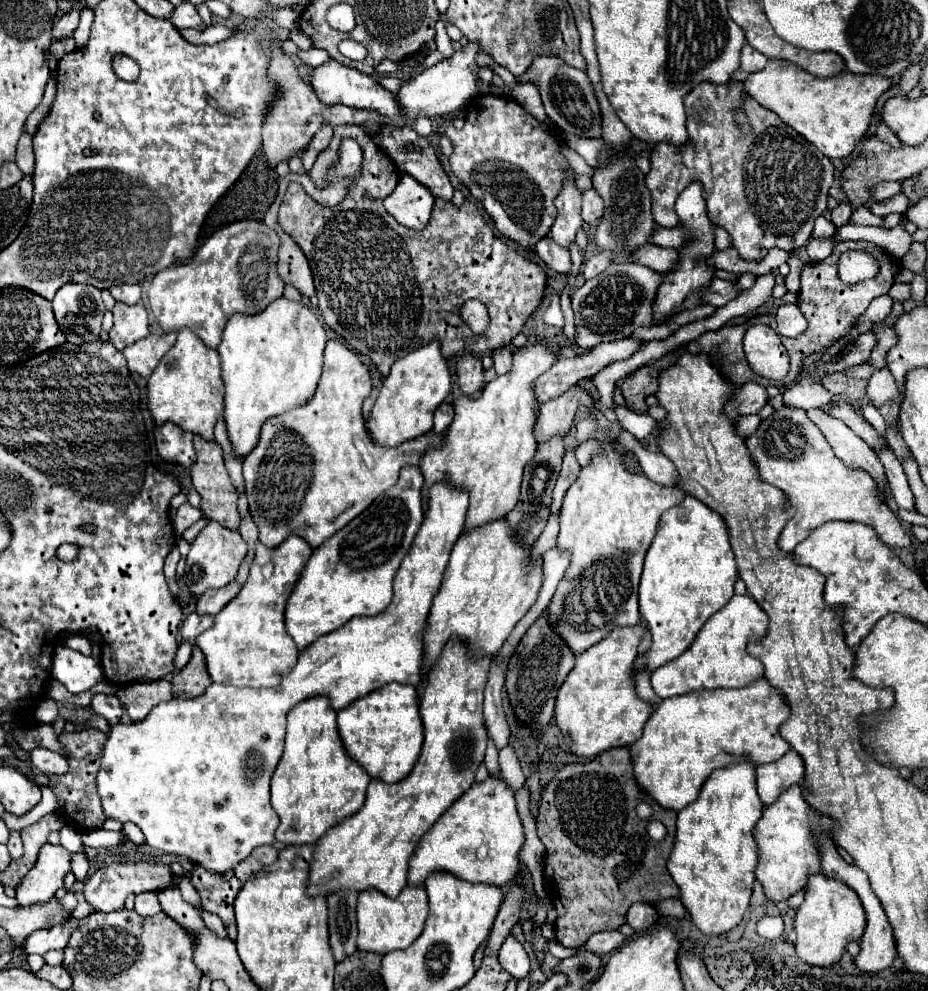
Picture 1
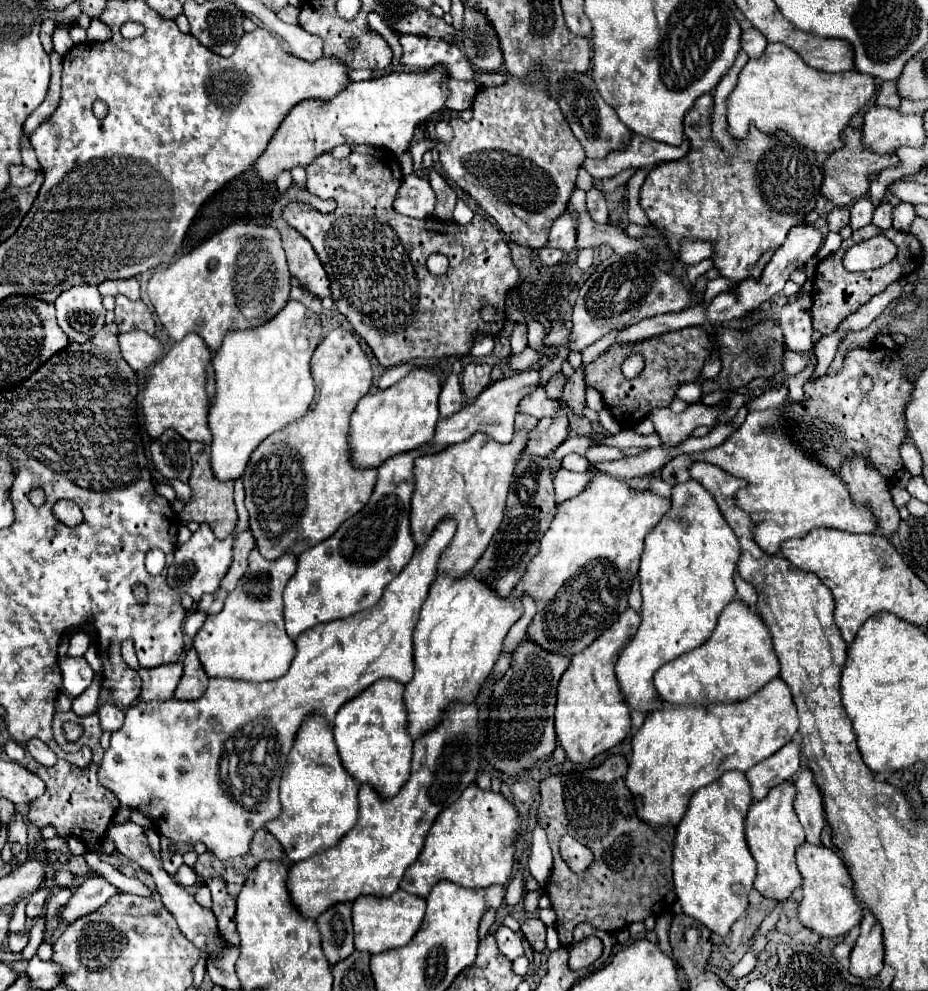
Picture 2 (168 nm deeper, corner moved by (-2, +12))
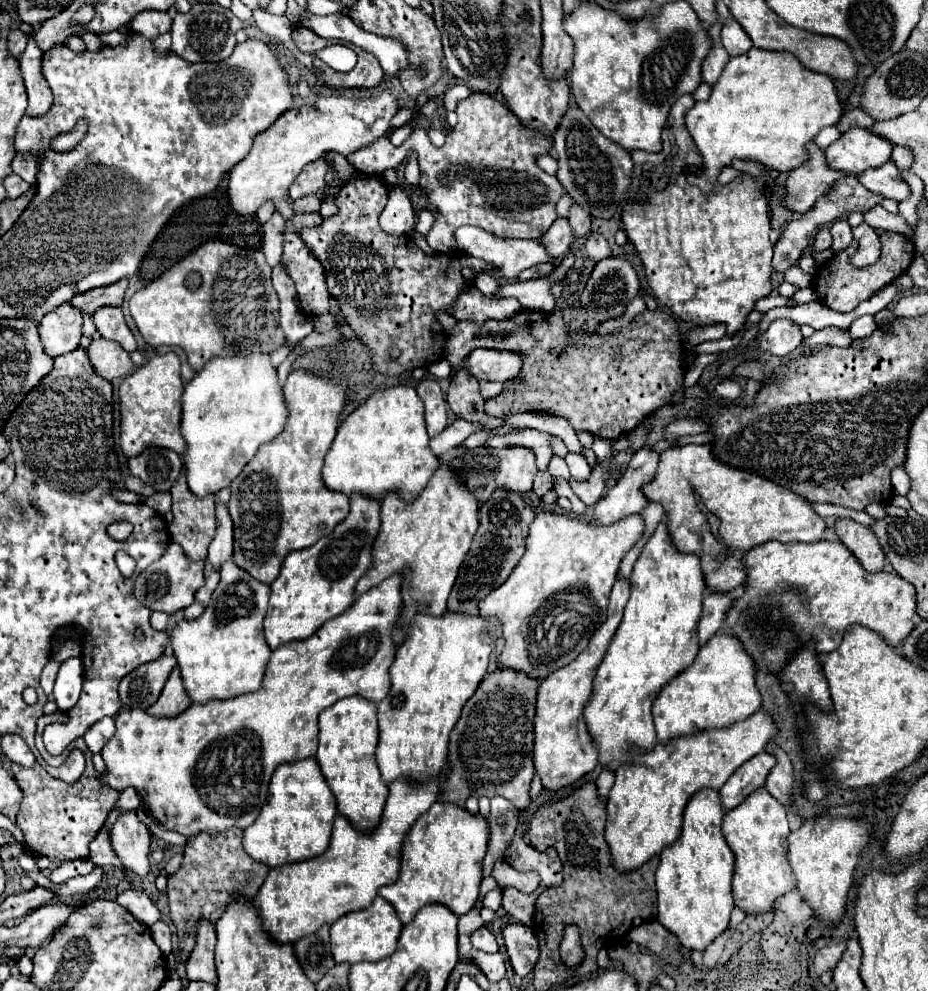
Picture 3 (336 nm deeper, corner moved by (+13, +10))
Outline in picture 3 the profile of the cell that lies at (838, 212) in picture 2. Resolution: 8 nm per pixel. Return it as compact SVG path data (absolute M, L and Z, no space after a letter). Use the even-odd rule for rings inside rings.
M821 228L815 236L815 242L813 242L813 252L821 252L821 250L827 250L831 246L831 234L827 228Z

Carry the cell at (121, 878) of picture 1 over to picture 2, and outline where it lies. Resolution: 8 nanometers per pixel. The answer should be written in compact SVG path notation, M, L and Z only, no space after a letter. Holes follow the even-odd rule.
M94 874L88 876L72 894L70 902L62 908L60 916L66 922L74 922L80 916L86 916L94 910L98 910L100 906L104 906L114 894L118 894L116 886L112 886L106 878Z

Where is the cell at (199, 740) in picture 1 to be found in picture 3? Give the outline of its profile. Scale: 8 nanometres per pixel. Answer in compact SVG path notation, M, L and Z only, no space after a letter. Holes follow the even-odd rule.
M387 578L385 582L377 584L373 590L367 590L365 594L361 594L361 598L357 598L353 602L353 606L349 610L345 610L343 614L339 614L337 618L325 622L311 638L301 640L301 642L291 642L291 644L283 644L279 648L275 648L271 652L271 658L265 666L265 676L263 676L263 684L257 692L251 694L243 694L243 696L235 696L231 700L211 700L209 704L191 704L189 710L185 710L185 714L181 714L181 718L173 718L173 720L161 720L161 718L149 718L149 714L145 714L143 710L129 710L129 712L121 712L119 716L115 716L117 720L117 732L113 734L113 738L109 740L109 744L105 744L105 750L101 752L109 772L99 774L99 780L109 784L111 788L115 788L117 792L123 792L127 786L133 786L141 800L145 804L149 804L151 812L155 818L161 820L161 824L173 832L179 832L183 836L193 836L199 832L207 832L207 834L217 834L221 830L227 828L247 828L249 824L255 822L261 806L267 802L267 788L269 788L269 780L275 772L275 768L279 764L287 764L287 762L297 762L297 760L305 760L315 756L317 750L317 716L321 710L333 706L337 700L347 698L347 696L361 696L365 700L371 700L375 704L379 704L387 692L389 692L389 666L395 658L395 650L393 650L393 642L389 642L389 626L393 626L393 618L397 618L397 610L401 610L401 582L397 582L397 578Z

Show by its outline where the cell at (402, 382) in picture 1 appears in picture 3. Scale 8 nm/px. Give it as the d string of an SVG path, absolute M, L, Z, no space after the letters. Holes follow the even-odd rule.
M393 386L369 396L365 404L339 426L325 456L321 476L329 490L347 496L361 494L383 500L387 492L395 492L405 502L413 502L439 466L441 460L429 448L421 398L411 386Z

